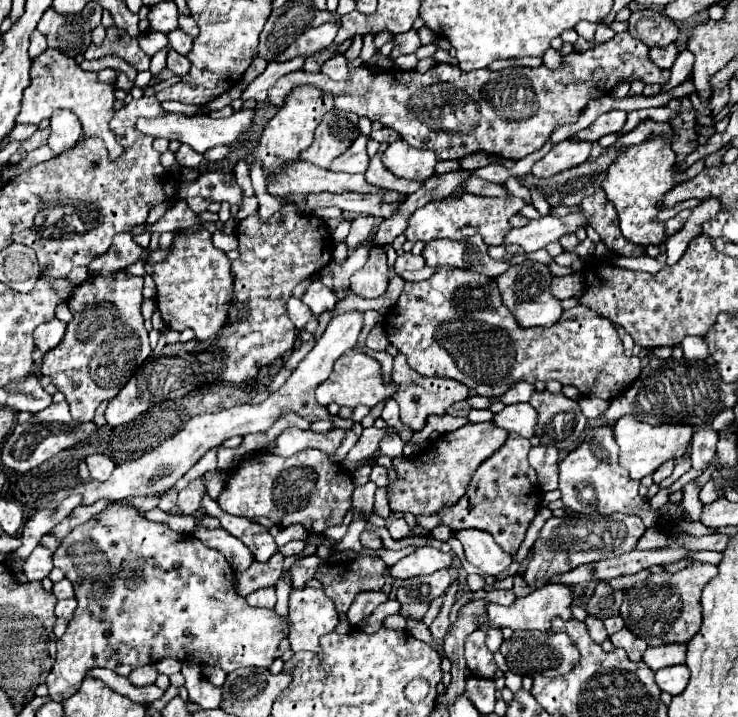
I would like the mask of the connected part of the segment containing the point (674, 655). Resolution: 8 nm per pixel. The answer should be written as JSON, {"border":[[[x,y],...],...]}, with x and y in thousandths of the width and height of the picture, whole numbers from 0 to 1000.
{"border":[[[902,898],[902,901],[878,901],[870,923],[875,923],[886,937],[902,929],[927,926],[930,918],[930,898]]]}

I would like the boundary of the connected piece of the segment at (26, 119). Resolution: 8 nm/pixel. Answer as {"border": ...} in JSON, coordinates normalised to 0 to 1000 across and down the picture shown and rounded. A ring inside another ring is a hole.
{"border":[[[62,70],[51,81],[43,84],[43,114],[33,126],[30,134],[30,153],[22,165],[24,173],[54,173],[57,167],[65,167],[68,159],[76,151],[92,151],[98,153],[108,173],[111,173],[111,190],[114,192],[138,192],[146,209],[146,218],[157,223],[168,206],[160,201],[154,184],[146,179],[146,170],[154,162],[154,120],[152,117],[138,117],[130,112],[130,100],[114,100],[106,95],[100,81],[84,75],[81,70]]]}

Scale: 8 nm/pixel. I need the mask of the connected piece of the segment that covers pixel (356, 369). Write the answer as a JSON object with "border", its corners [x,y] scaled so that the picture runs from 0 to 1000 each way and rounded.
{"border":[[[480,485],[469,488],[469,494],[463,494],[463,499],[458,499],[447,527],[442,533],[436,533],[434,538],[428,538],[428,544],[425,544],[428,558],[436,566],[444,566],[444,563],[455,561],[461,566],[474,566],[474,569],[482,569],[488,563],[504,569],[512,561],[528,555],[534,547],[537,547],[534,536],[520,536],[518,533],[515,508],[504,497],[499,497],[496,491],[488,491],[488,488],[480,488]]]}

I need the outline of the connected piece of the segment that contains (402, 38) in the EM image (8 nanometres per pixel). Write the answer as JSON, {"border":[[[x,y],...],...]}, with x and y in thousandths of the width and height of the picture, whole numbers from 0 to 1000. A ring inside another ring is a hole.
{"border":[[[561,39],[547,45],[547,47],[537,47],[531,53],[531,59],[534,59],[534,67],[528,73],[528,84],[537,84],[542,75],[558,75],[569,67],[569,53],[566,53]]]}

